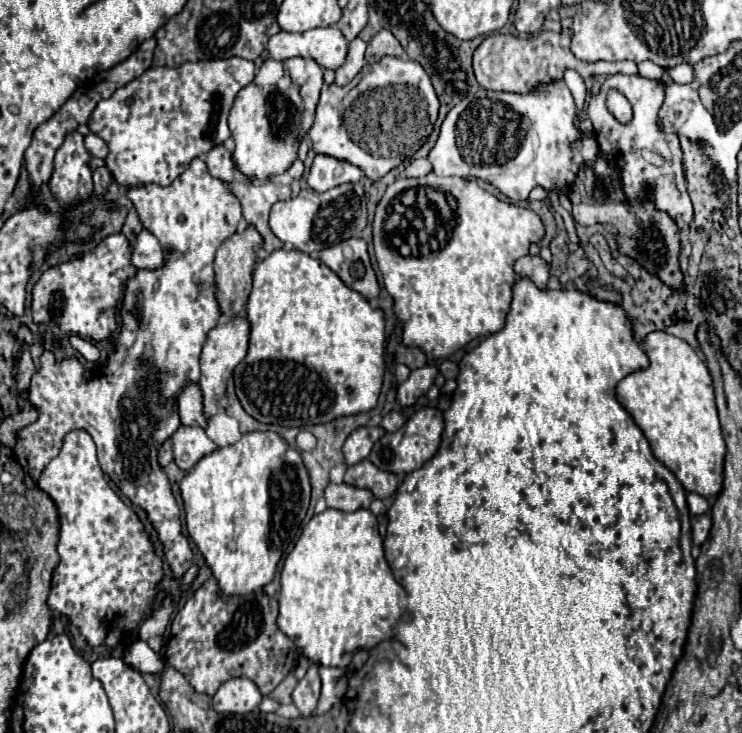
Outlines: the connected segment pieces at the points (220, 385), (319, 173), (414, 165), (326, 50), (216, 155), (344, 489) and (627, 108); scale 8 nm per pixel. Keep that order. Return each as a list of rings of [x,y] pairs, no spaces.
[[[236,316],[236,318],[230,318],[226,322],[220,322],[214,330],[210,330],[208,334],[208,340],[202,348],[202,358],[200,358],[200,364],[202,364],[202,376],[200,376],[200,390],[202,390],[202,396],[204,396],[204,416],[206,420],[212,420],[216,414],[224,412],[218,404],[218,400],[222,396],[226,396],[226,382],[228,378],[232,376],[236,364],[246,356],[246,350],[248,350],[248,320],[244,316]]]
[[[316,156],[308,174],[308,188],[316,192],[326,192],[346,182],[358,182],[362,170],[344,160],[332,160],[330,156]]]
[[[412,160],[404,170],[404,174],[410,178],[422,178],[430,172],[432,172],[432,164],[428,160]]]
[[[314,28],[300,34],[290,34],[280,30],[268,42],[268,54],[274,60],[288,58],[312,58],[324,68],[336,70],[346,60],[348,42],[340,36],[338,28]]]
[[[224,144],[212,148],[208,154],[202,156],[206,166],[208,166],[208,172],[218,178],[218,180],[224,180],[224,182],[232,182],[232,174],[236,170],[236,166],[232,164],[232,154],[230,150],[224,148]]]
[[[328,484],[324,490],[324,500],[328,508],[336,508],[342,512],[356,512],[368,508],[374,496],[372,492],[354,488],[350,484]]]
[[[610,90],[610,92],[608,92],[606,106],[608,106],[610,114],[612,114],[618,122],[628,124],[628,122],[632,120],[632,106],[630,106],[630,102],[626,100],[626,96],[620,94],[618,90]]]

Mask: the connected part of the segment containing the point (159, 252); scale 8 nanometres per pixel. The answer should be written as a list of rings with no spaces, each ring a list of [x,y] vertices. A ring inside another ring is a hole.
[[[142,230],[134,242],[132,264],[142,270],[158,270],[164,264],[164,250],[148,230]]]

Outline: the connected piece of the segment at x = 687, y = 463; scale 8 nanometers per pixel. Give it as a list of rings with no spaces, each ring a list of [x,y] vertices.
[[[652,332],[644,340],[650,366],[626,376],[618,388],[618,402],[630,412],[652,446],[652,454],[680,480],[686,492],[704,498],[722,490],[726,444],[722,438],[714,382],[698,352],[666,332]]]

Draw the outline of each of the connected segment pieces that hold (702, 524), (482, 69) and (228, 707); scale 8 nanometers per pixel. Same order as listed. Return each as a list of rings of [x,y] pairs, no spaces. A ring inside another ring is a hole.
[[[708,514],[704,516],[694,516],[692,518],[692,542],[696,546],[702,546],[702,542],[708,538],[710,534],[710,528],[712,528],[712,520]]]
[[[540,32],[532,38],[518,38],[510,34],[496,34],[484,38],[474,50],[474,74],[482,88],[504,92],[530,92],[538,82],[562,78],[566,68],[580,68],[580,60],[570,52],[568,32]]]
[[[234,678],[214,694],[214,708],[220,714],[246,714],[262,702],[262,694],[248,678]]]

